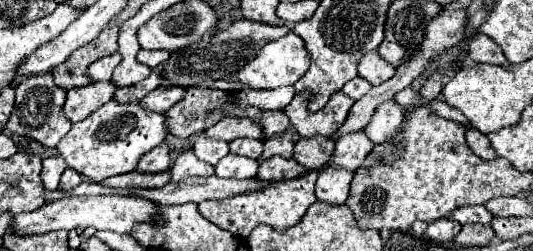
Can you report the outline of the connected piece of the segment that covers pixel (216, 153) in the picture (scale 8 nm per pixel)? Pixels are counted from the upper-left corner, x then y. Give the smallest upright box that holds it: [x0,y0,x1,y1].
[193,134,229,164]

